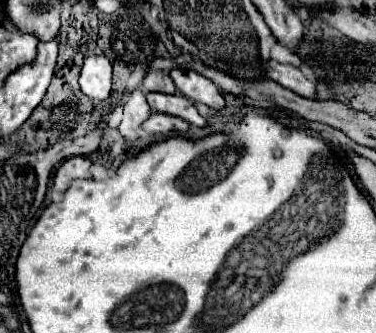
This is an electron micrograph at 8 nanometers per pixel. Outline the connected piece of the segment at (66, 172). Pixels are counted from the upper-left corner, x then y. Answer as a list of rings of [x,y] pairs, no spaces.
[[[73,156],[73,158],[65,160],[55,172],[55,178],[53,178],[55,188],[59,192],[65,192],[73,180],[77,180],[77,178],[91,178],[89,166],[91,166],[91,160],[87,160],[83,156]]]

